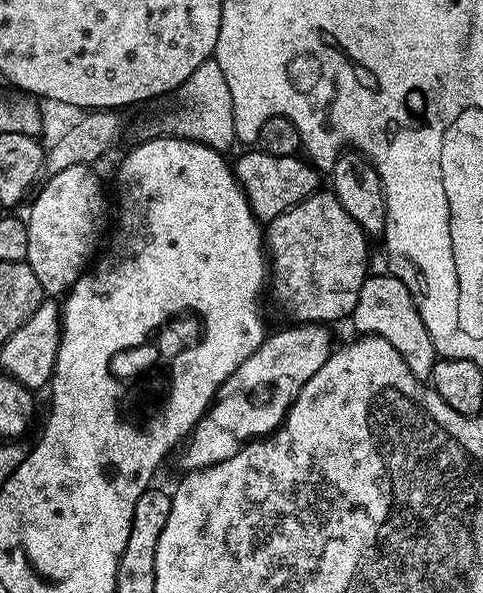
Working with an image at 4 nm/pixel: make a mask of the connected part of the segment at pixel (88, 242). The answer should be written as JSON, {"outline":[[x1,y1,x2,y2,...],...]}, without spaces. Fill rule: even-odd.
{"outline":[[86,164,58,170,58,174,48,176,39,185,36,201,26,212,30,230,30,254,26,263,34,270,38,282,42,282,42,290,49,297,63,297,97,255,108,204,104,201,104,184,96,170]]}

